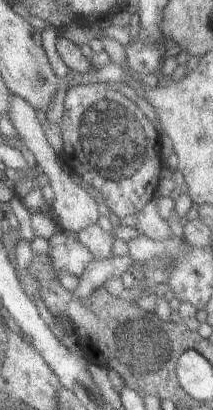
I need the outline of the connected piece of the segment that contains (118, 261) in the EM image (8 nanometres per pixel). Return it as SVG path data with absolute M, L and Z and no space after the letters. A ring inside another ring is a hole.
M126 253L124 257L108 257L102 261L92 261L80 275L76 289L72 291L74 297L88 297L92 291L96 291L98 287L102 287L108 279L112 277L120 277L122 273L126 273L132 265L132 257Z

